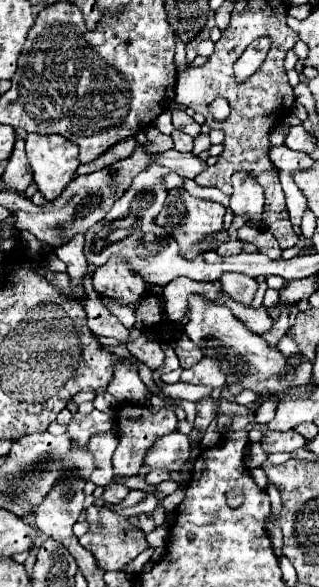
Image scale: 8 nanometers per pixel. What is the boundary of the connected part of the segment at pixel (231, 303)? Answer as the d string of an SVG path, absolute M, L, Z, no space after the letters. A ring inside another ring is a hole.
M220 291L218 293L218 299L214 299L214 301L210 301L210 299L206 299L204 297L204 301L208 301L208 303L214 303L214 305L226 305L228 309L232 309L232 313L240 319L240 321L244 321L244 325L250 329L250 331L254 331L254 333L268 333L270 329L272 329L272 325L274 325L274 319L268 315L268 311L266 311L266 307L262 305L262 307L252 307L252 305L242 305L242 303L236 303L230 295L226 295L224 291Z

